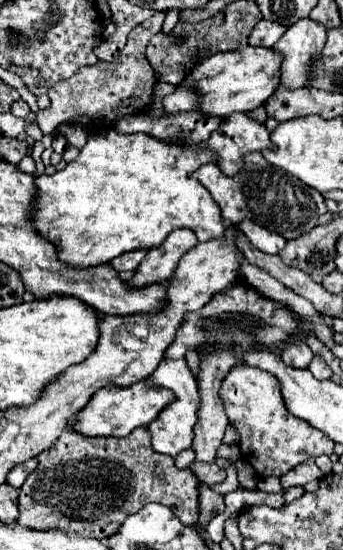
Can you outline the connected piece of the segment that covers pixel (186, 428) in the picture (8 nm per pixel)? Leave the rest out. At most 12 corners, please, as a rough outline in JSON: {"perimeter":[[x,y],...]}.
{"perimeter":[[164,359],[150,385],[176,393],[148,425],[152,447],[192,447],[200,391],[186,361]]}

